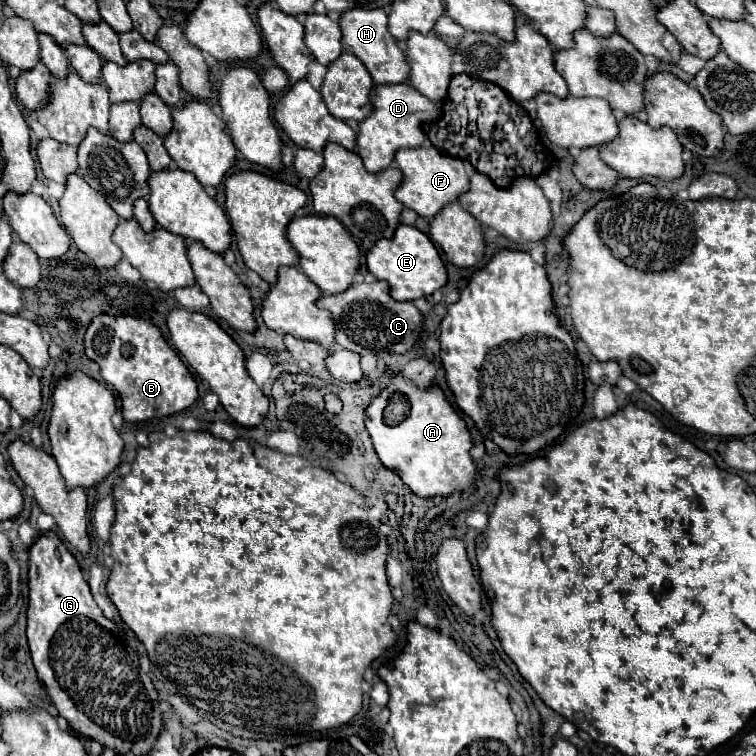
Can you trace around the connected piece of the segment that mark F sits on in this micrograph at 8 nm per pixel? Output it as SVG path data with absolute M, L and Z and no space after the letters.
M423 146L423 148L409 148L399 150L395 162L399 164L403 172L403 182L395 192L395 198L405 206L415 210L421 218L431 220L443 206L455 202L463 192L469 188L469 176L467 164L459 158L441 154L435 146Z

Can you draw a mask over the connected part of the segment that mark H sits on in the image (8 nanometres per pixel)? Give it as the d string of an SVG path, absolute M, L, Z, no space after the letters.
M353 8L347 10L341 20L339 26L343 30L343 50L357 56L365 68L369 70L373 82L379 84L401 84L409 80L409 64L407 64L407 56L401 50L401 46L397 44L397 40L389 34L387 30L387 14L379 8L367 10L367 8Z

